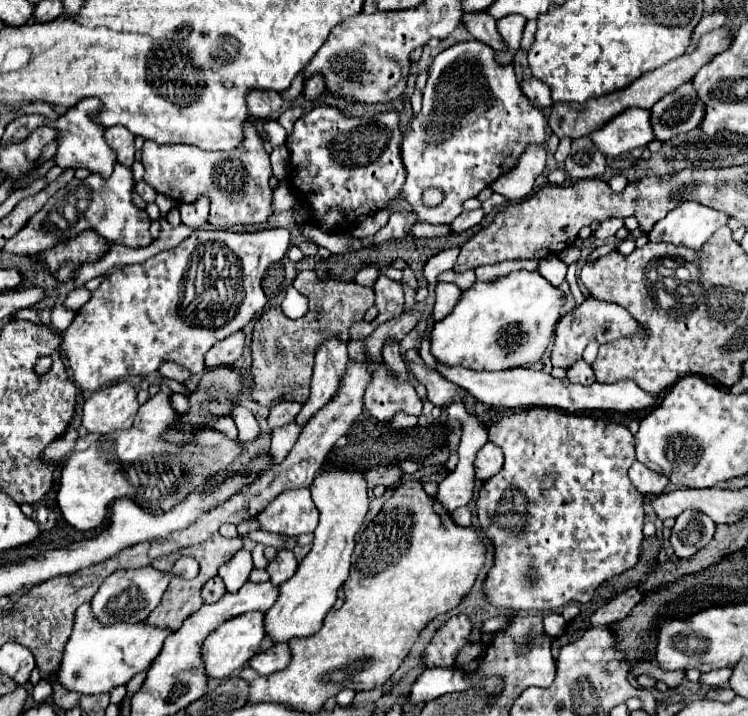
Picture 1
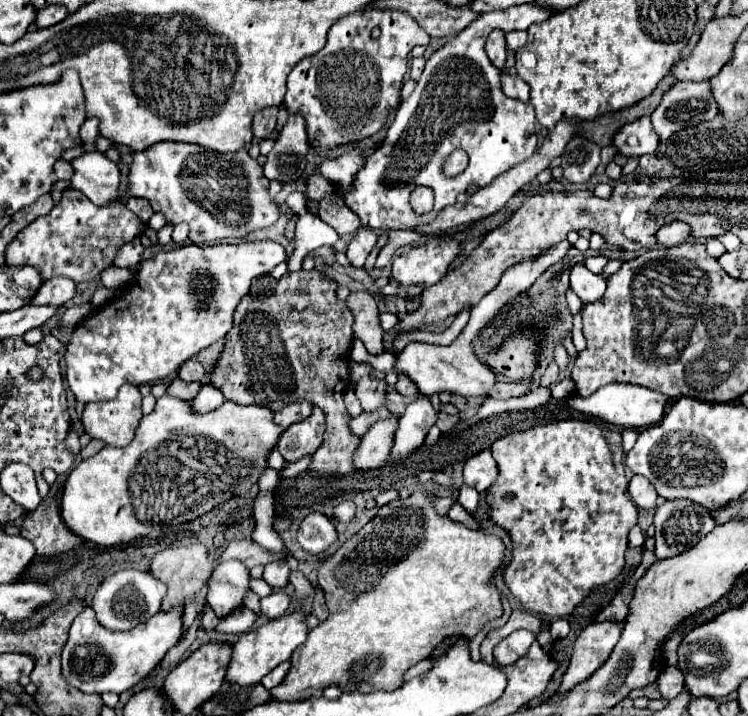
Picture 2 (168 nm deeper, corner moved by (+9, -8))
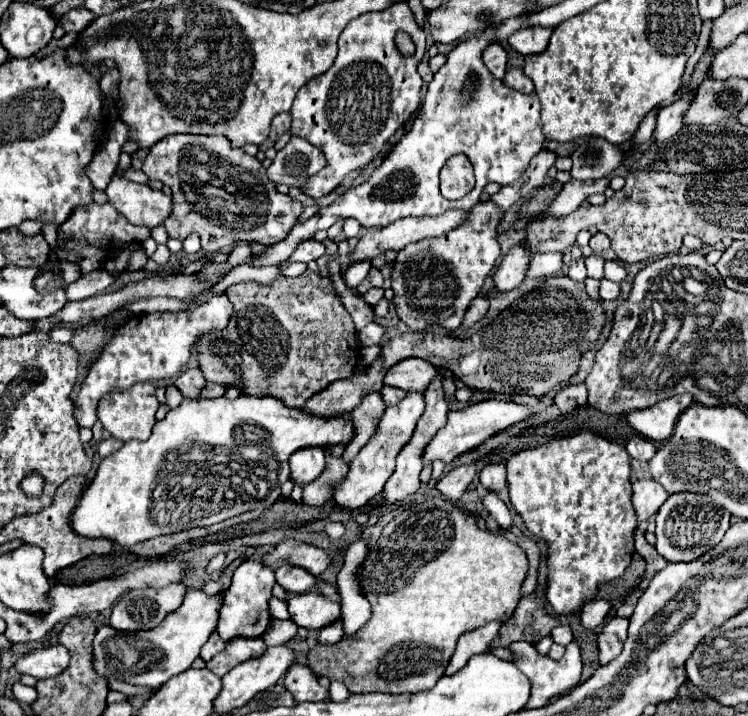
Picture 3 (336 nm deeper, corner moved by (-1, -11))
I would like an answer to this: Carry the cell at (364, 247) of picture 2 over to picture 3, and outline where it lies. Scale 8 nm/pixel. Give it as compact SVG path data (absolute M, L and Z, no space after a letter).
M358 262L358 264L352 264L346 272L344 272L344 282L350 286L350 288L356 288L362 280L364 280L364 276L368 274L368 270L372 268L372 264L370 262Z

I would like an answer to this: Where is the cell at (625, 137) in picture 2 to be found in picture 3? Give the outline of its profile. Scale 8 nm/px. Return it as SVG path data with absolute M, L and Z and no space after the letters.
M698 86L692 88L690 92L686 92L682 98L678 98L676 102L664 106L660 112L658 112L658 122L656 122L656 132L654 132L654 140L658 144L666 144L684 124L682 124L682 118L684 118L684 112L688 112L694 96L698 92Z

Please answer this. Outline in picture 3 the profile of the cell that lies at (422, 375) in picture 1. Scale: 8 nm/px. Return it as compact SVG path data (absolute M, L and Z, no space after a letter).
M384 386L384 388L380 390L380 396L382 396L384 404L386 404L386 406L390 406L390 404L398 404L398 402L406 396L406 392L404 392L404 390L398 390L398 388Z

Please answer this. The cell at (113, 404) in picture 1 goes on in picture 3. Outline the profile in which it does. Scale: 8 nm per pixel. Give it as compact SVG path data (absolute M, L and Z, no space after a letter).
M152 382L134 384L130 390L124 392L110 392L98 404L98 420L102 422L104 430L108 430L114 438L128 442L128 440L148 440L152 428L156 424L156 410L160 402L156 400L156 388Z

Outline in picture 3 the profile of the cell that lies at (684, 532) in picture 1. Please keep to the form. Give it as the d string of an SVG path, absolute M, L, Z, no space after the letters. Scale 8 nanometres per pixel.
M694 492L670 494L656 512L656 550L668 562L692 562L714 548L730 528L732 514L710 496Z

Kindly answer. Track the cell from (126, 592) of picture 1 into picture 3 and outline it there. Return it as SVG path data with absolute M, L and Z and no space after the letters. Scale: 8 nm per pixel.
M168 584L158 590L130 590L112 606L110 626L122 632L156 628L170 612L180 608L184 594L184 584Z

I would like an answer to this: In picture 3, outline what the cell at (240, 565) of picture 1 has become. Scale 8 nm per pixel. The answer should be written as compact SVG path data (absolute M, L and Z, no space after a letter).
M254 560L242 562L242 566L234 572L230 590L224 594L224 606L218 620L218 634L224 642L230 642L234 638L258 638L266 632L272 620L268 612L268 602L272 598L274 584L276 584L276 578L272 568Z

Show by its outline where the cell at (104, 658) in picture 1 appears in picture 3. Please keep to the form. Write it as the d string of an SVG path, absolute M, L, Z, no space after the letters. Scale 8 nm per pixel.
M190 590L182 606L168 614L160 626L144 632L120 632L110 626L104 626L96 632L94 638L94 670L104 678L118 678L130 684L142 684L160 688L172 676L188 670L192 662L200 656L200 648L208 642L216 630L222 594L208 596L204 590Z

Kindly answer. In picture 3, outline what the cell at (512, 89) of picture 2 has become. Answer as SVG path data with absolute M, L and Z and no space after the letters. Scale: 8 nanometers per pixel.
M508 70L506 76L502 78L502 82L514 90L520 90L524 94L530 94L534 90L534 84L532 80L522 72L522 70Z

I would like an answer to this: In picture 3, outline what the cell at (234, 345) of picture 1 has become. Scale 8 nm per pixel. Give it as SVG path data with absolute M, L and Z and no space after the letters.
M190 368L190 370L182 372L182 374L174 380L174 386L176 386L176 388L182 392L182 396L188 398L188 400L192 400L192 398L198 400L204 384L206 384L206 380L204 380L200 368Z

